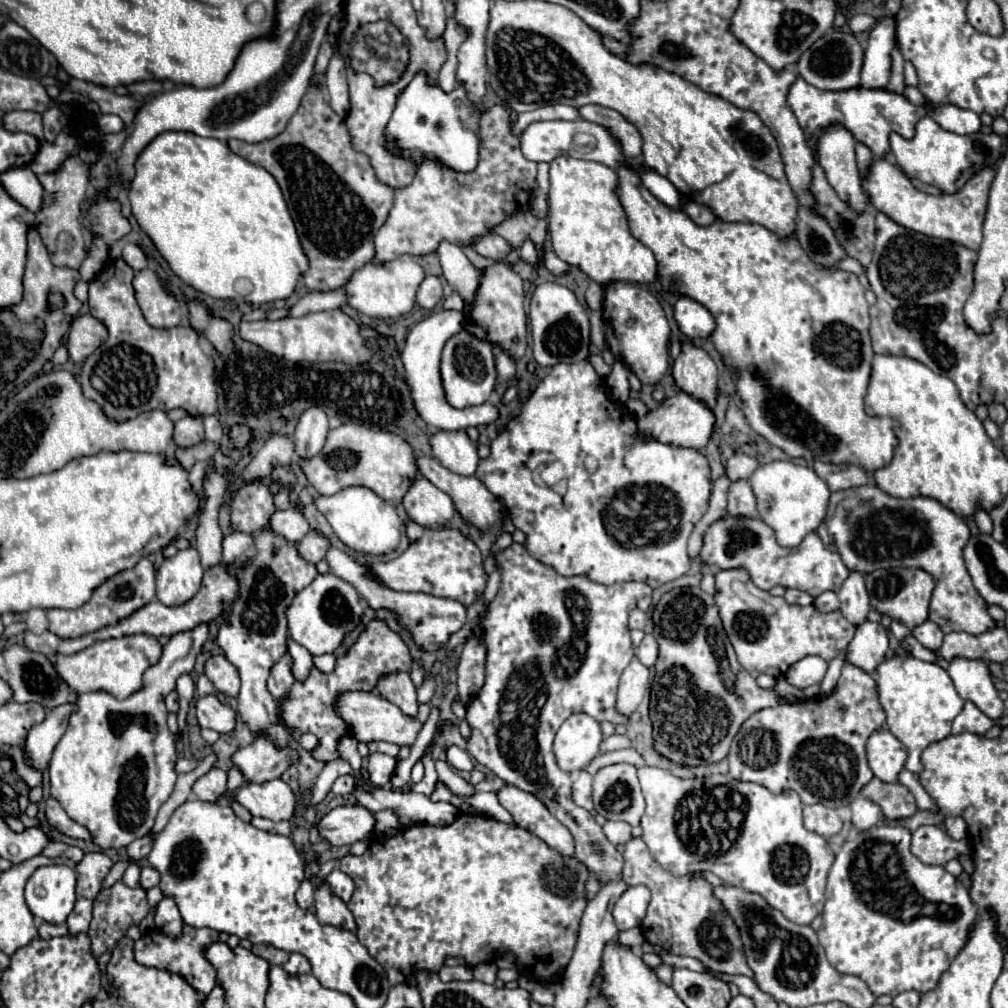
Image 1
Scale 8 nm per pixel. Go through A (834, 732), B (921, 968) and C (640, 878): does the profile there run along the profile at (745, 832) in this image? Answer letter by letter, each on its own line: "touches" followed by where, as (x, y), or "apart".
A: touches (768, 788)
B: touches (824, 895)
C: touches (658, 862)

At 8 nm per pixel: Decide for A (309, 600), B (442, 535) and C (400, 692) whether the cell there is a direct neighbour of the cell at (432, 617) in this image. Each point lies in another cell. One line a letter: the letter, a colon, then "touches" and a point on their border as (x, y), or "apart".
A: touches (350, 584)
B: touches (411, 591)
C: apart

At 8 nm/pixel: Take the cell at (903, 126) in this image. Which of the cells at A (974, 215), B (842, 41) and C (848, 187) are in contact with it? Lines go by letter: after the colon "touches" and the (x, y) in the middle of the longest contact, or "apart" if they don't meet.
A: touches (881, 156)
B: touches (825, 89)
C: touches (844, 126)

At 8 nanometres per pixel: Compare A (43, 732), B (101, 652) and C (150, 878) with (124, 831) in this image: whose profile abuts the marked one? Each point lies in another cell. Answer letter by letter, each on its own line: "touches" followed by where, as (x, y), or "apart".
A: touches (61, 738)
B: touches (133, 692)
C: apart

